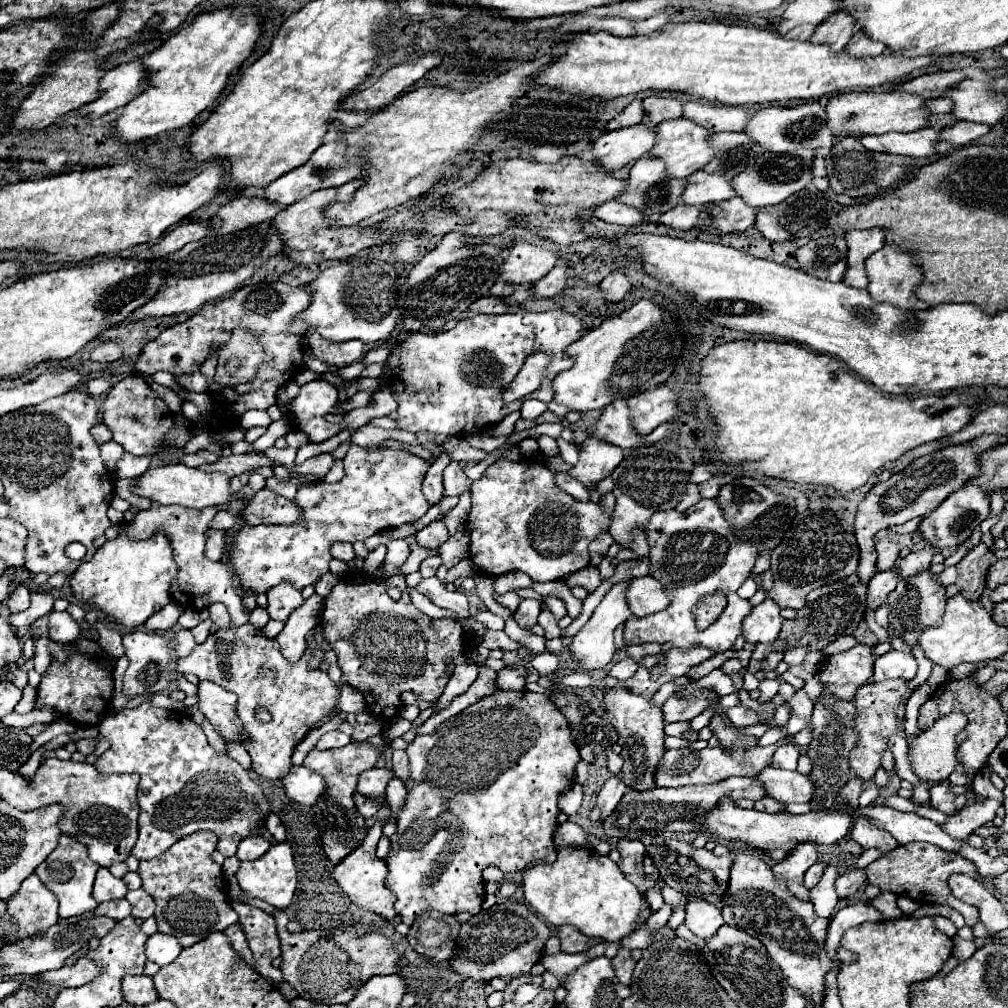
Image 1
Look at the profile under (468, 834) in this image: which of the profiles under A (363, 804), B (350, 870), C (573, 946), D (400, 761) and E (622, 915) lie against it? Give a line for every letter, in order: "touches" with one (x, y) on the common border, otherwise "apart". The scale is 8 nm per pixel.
A: apart
B: touches (390, 889)
C: apart
D: touches (409, 767)
E: touches (543, 861)

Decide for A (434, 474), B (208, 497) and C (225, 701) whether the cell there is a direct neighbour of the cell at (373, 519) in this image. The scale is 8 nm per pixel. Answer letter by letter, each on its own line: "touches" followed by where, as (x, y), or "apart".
A: touches (421, 487)
B: apart
C: apart

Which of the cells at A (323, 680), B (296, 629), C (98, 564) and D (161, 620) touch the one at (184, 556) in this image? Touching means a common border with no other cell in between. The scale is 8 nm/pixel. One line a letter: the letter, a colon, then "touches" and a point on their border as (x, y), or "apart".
A: touches (228, 613)
B: apart
C: touches (172, 552)
D: touches (179, 603)

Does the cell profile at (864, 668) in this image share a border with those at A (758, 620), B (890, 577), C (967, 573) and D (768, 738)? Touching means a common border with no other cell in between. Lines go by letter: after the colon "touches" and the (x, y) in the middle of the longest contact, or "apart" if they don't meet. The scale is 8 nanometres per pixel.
A: apart
B: apart
C: apart
D: apart

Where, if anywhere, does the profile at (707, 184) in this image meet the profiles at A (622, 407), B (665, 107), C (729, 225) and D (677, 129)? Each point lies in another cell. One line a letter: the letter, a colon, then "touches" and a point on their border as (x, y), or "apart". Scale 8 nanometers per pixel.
A: apart
B: apart
C: touches (721, 201)
D: touches (695, 171)

